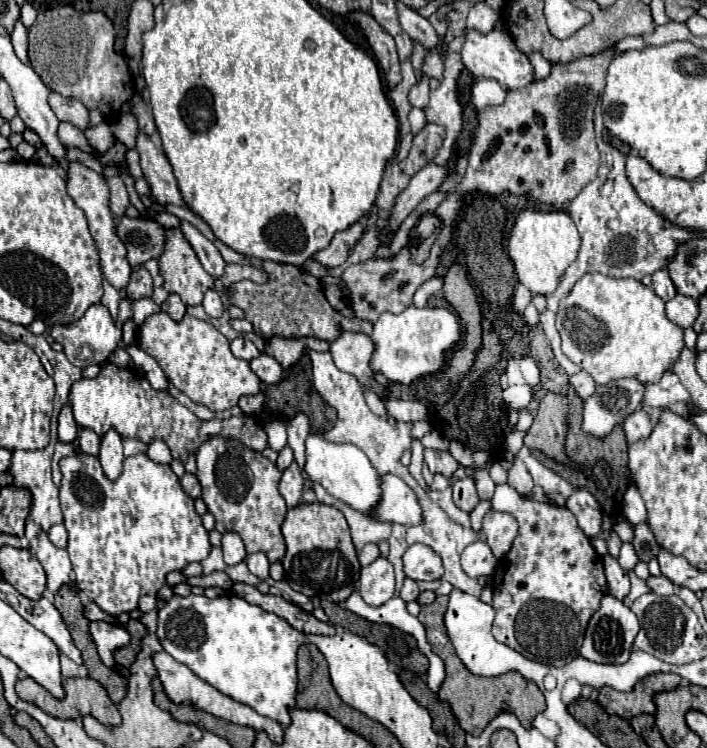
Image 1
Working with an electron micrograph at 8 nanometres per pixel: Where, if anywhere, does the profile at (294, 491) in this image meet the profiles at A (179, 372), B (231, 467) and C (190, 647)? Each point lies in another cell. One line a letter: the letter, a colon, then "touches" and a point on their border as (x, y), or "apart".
A: apart
B: touches (280, 492)
C: apart

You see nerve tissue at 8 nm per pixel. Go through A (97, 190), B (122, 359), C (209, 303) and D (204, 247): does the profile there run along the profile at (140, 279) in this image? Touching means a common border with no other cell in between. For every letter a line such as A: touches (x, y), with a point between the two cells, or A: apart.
A: touches (128, 280)
B: apart
C: apart
D: apart

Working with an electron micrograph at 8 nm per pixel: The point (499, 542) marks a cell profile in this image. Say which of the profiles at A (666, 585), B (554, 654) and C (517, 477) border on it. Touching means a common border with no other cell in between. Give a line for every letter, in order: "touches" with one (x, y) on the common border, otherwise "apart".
A: apart
B: touches (517, 529)
C: apart

